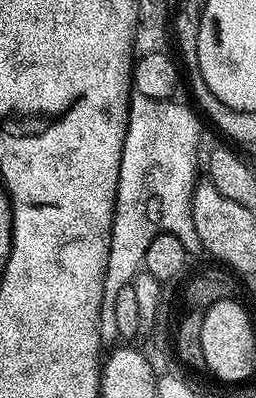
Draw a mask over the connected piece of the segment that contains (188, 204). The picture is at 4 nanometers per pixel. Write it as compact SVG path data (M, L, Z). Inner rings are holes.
M138 93L130 98L129 124L117 182L117 204L109 234L106 292L112 293L132 284L138 271L142 270L147 245L151 245L157 235L169 231L185 237L192 232L193 189L199 179L197 146L201 143L201 123L192 106L184 107L177 102L152 99Z

